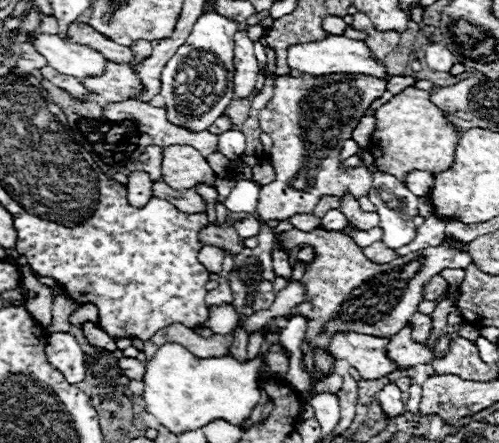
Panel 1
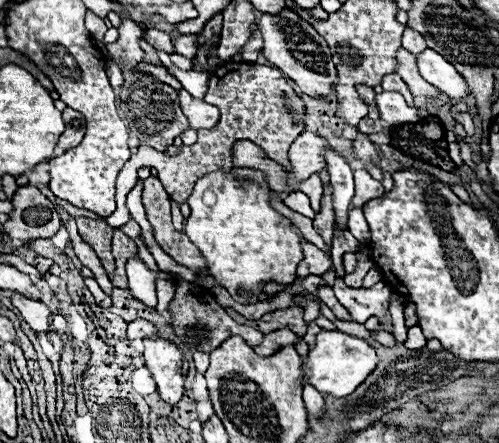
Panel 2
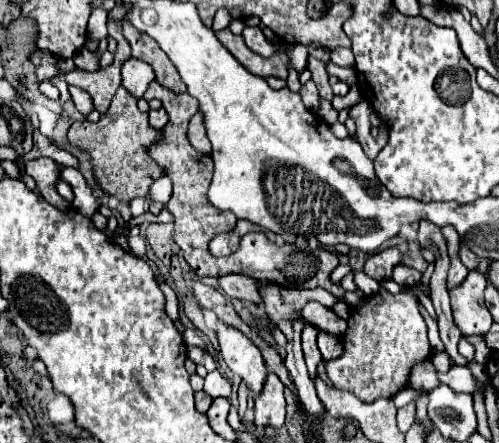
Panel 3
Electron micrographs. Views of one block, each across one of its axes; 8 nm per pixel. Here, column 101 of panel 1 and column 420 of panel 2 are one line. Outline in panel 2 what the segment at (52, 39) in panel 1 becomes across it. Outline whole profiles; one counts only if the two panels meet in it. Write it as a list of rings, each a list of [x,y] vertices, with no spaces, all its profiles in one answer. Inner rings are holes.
[[[426,48],[416,56],[416,60],[422,78],[436,86],[440,92],[454,100],[466,100],[470,96],[466,80],[452,68],[452,64],[444,56],[434,52],[432,48]]]

